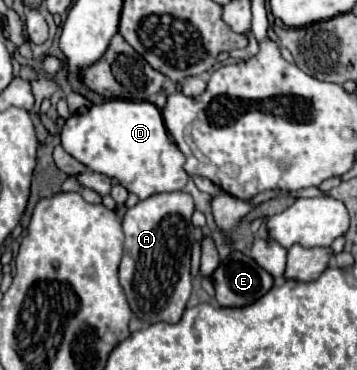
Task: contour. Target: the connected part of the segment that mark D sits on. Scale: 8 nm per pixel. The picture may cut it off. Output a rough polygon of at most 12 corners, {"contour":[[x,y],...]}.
{"contour":[[152,102],[70,116],[62,148],[146,200],[182,190],[184,154]]}

